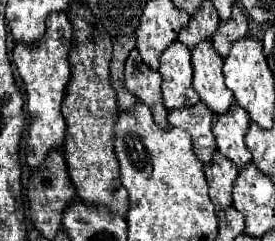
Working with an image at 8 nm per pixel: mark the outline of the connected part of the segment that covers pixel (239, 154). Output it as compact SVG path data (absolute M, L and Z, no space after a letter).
M237 103L231 105L229 113L215 115L213 133L217 139L217 151L237 163L239 171L251 161L251 151L245 145L245 133L249 129L249 115Z

